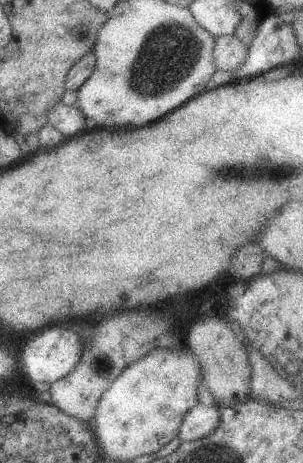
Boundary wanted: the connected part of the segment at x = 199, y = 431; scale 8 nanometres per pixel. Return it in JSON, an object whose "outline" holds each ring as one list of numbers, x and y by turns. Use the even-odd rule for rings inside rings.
{"outline":[[197,403,191,410,184,414,184,421,180,426,179,438,181,442,196,441,210,432,216,430,220,422,219,406,206,406,206,404]]}

